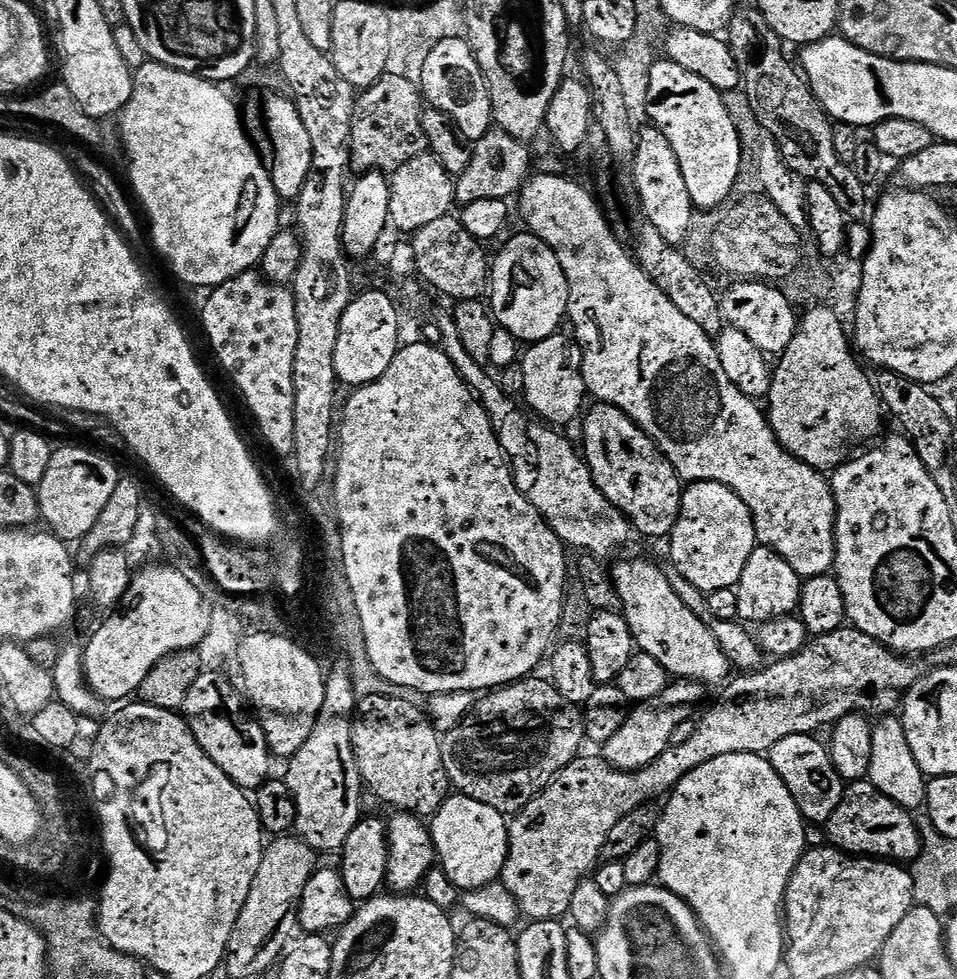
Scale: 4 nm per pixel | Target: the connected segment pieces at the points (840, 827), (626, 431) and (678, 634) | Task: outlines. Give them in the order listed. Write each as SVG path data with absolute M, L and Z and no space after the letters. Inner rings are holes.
M867 778L849 783L845 787L834 814L830 814L826 831L831 847L857 858L912 862L922 847L913 813L898 806L898 802L886 798L886 794L879 792Z
M599 402L593 405L582 416L582 455L598 490L602 490L605 498L626 517L637 533L671 537L672 528L678 522L682 495L682 481L675 466L621 408Z
M619 560L612 568L612 584L616 587L619 607L630 626L635 647L655 658L668 671L669 677L705 686L719 680L727 681L728 659L722 654L714 634L682 606L682 598L674 594L667 573L648 560Z

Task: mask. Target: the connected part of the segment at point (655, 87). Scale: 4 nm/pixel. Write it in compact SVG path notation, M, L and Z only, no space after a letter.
M667 58L657 59L649 70L649 76L649 93L646 95L648 119L664 135L666 142L670 142L670 150L674 150L678 160L693 209L727 205L733 199L732 191L740 180L740 163L746 152L726 110L724 93L710 86L706 78L690 74L690 70Z

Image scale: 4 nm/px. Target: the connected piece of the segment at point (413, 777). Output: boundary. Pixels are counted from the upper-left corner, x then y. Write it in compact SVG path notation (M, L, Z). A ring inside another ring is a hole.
M366 697L356 706L352 720L352 746L358 762L361 781L384 804L404 814L431 818L450 795L450 781L442 762L441 733L436 731L425 710L414 709L407 702L394 697Z

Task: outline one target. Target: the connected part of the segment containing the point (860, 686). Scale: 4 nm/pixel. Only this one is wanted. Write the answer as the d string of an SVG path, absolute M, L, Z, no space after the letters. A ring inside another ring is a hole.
M845 626L825 636L815 637L795 656L773 659L757 671L737 675L737 680L733 679L727 685L729 688L717 698L716 705L704 717L696 720L694 734L682 745L669 746L645 768L638 768L635 772L621 772L599 755L581 755L566 765L520 813L511 817L508 826L508 856L504 860L500 880L529 921L560 920L567 917L574 890L591 873L588 871L595 866L596 859L601 859L610 830L614 830L614 825L622 822L626 814L635 808L645 807L652 802L648 800L655 796L667 797L682 777L690 774L690 770L698 770L698 766L714 758L722 758L722 754L766 754L775 744L782 742L782 738L819 733L819 728L824 728L827 724L827 728L835 725L852 713L861 713L868 718L893 715L926 671L925 665L920 665L916 660L919 659L905 658L893 652L862 630Z

